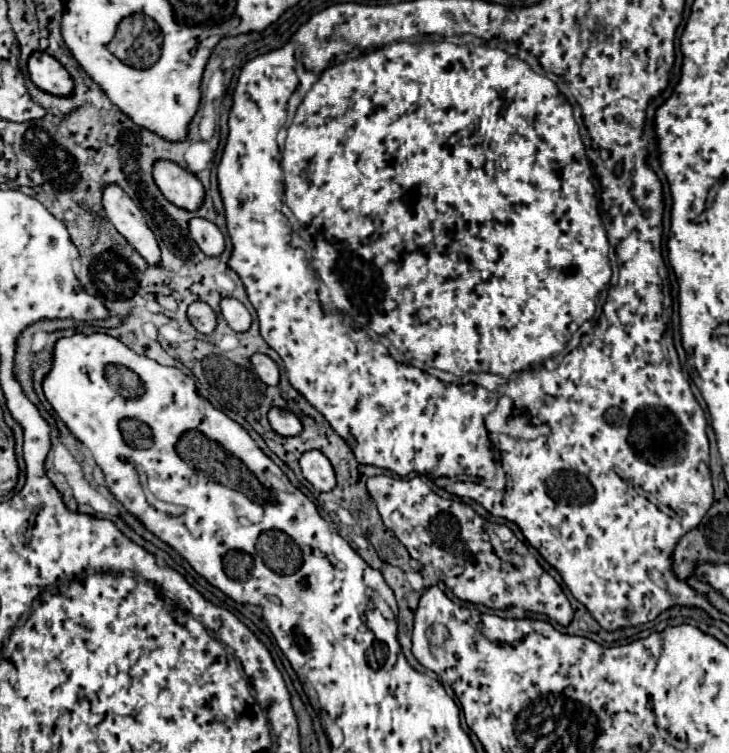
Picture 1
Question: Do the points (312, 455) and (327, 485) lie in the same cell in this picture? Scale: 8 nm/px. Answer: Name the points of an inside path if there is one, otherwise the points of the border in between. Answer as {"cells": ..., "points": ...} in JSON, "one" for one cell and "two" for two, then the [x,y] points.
{"cells":"one","points":[[330,481]]}

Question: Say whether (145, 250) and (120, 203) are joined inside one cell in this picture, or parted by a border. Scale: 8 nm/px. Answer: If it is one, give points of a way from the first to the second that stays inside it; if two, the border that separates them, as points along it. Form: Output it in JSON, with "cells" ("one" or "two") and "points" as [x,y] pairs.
{"cells":"one","points":[[133,224]]}

